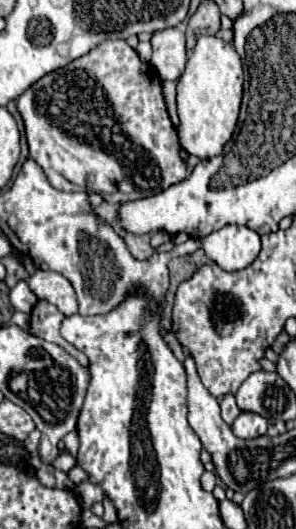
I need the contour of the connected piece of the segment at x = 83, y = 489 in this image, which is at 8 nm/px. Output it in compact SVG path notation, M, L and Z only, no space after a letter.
M86 482L86 484L78 484L76 488L76 494L80 498L80 504L82 508L90 508L94 502L102 502L104 500L104 492L98 484L92 484L92 482Z

